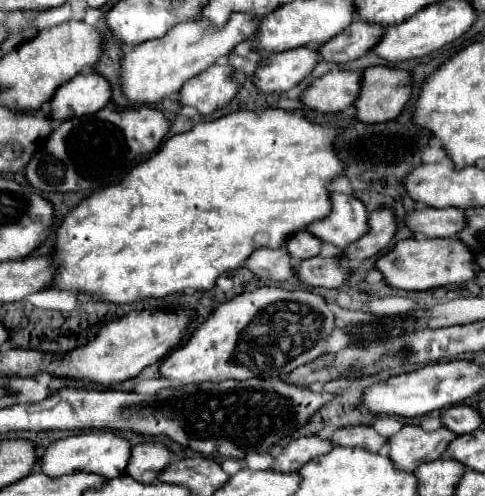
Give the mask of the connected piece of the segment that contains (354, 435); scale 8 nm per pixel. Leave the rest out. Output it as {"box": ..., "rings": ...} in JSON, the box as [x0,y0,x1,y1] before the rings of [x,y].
{"box":[332,426,386,452],"rings":[[[346,426],[340,428],[332,438],[336,446],[360,446],[370,452],[380,452],[386,446],[386,438],[380,436],[374,426]]]}

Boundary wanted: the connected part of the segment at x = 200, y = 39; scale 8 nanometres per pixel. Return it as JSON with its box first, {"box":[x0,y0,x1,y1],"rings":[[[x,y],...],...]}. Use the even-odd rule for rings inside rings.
{"box":[118,14,256,104],"rings":[[[232,14],[232,18],[222,30],[212,30],[208,22],[192,20],[174,26],[166,36],[158,40],[148,40],[134,48],[126,48],[120,58],[118,70],[122,94],[136,104],[154,104],[164,96],[176,94],[186,80],[212,66],[218,58],[228,56],[236,44],[252,38],[254,32],[256,32],[254,16]]]}

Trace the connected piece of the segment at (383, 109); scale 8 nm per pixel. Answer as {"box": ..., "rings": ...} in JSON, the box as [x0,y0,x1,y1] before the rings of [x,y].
{"box":[354,66,410,122],"rings":[[[386,66],[364,70],[360,94],[354,102],[358,122],[386,122],[396,118],[410,98],[410,74]]]}

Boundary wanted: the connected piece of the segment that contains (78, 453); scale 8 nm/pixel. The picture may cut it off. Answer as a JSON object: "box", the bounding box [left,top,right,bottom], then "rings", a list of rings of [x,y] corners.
{"box":[40,430,132,478],"rings":[[[92,430],[86,434],[74,434],[52,442],[40,458],[40,472],[48,476],[62,476],[72,472],[96,472],[106,478],[118,478],[124,474],[128,458],[132,452],[130,440],[110,430]]]}

